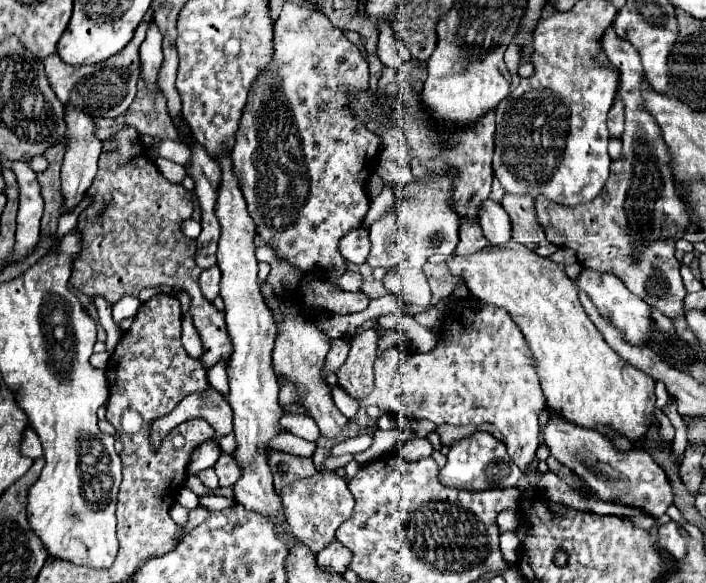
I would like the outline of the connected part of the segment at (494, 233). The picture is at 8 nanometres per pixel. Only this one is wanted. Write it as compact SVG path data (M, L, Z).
M485 200L477 216L483 234L491 244L505 244L511 240L511 220L509 214L503 210L503 206L499 206L499 202Z

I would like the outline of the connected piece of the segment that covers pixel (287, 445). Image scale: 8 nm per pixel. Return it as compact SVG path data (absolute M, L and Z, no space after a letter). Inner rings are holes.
M281 432L275 440L273 440L273 446L283 446L283 452L289 452L289 454L299 454L299 456L313 456L315 448L311 442L305 442L289 432Z

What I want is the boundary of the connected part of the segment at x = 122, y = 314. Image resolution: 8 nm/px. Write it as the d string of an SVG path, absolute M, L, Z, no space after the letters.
M123 296L117 304L113 304L113 320L115 320L119 332L123 332L121 330L121 320L127 318L129 314L137 314L139 306L141 306L141 302L135 296Z

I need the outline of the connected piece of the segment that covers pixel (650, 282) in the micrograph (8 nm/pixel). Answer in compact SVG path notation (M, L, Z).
M607 26L605 28L605 32L603 32L603 38L601 38L601 42L603 42L603 50L605 50L605 54L609 56L609 60L619 68L619 72L621 72L621 90L619 90L619 94L621 94L621 98L623 98L623 102L625 102L625 132L623 132L623 136L621 136L621 140L623 140L623 156L621 156L621 160L619 162L613 162L613 164L619 164L619 166L611 166L611 176L609 176L609 182L605 184L605 190L601 190L601 194L593 200L593 202L589 202L589 204L585 204L585 206L575 206L575 208L569 208L569 206L557 206L557 204L553 204L553 202L549 202L547 198L535 198L535 210L537 210L537 216L539 216L539 222L541 222L541 226L545 228L545 234L547 234L547 240L551 242L551 244L555 244L555 246L559 246L559 248L571 248L571 250L575 250L577 252L577 258L579 258L579 262L581 262L581 266L585 266L585 268L593 268L593 270L599 270L599 272L605 272L605 270L609 270L609 272L613 272L613 274L617 274L617 278L621 278L621 282L635 294L635 296L639 296L641 300L645 300L651 308L655 308L655 310L659 310L661 314L665 314L667 318L679 318L679 316L683 316L685 314L685 306L683 306L683 300L685 300L685 294L687 294L687 290L685 290L685 286L683 286L683 280L681 280L681 274L679 274L679 260L675 258L675 242L679 240L679 238L683 238L683 232L685 232L685 228L687 228L687 224L689 224L689 212L687 212L687 208L683 206L683 202L679 200L679 196L677 196L677 192L675 192L675 182L673 182L673 176L671 176L671 170L669 170L669 152L665 150L665 142L661 142L661 134L659 134L659 130L657 130L657 124L653 122L653 118L641 108L641 104L643 104L643 100L641 100L641 78L643 78L643 66L641 66L641 60L639 60L639 54L637 54L637 50L635 50L635 46L631 44L631 42L627 42L627 40L623 40L623 38L619 38L617 34L615 34L615 30L613 30L613 26Z

